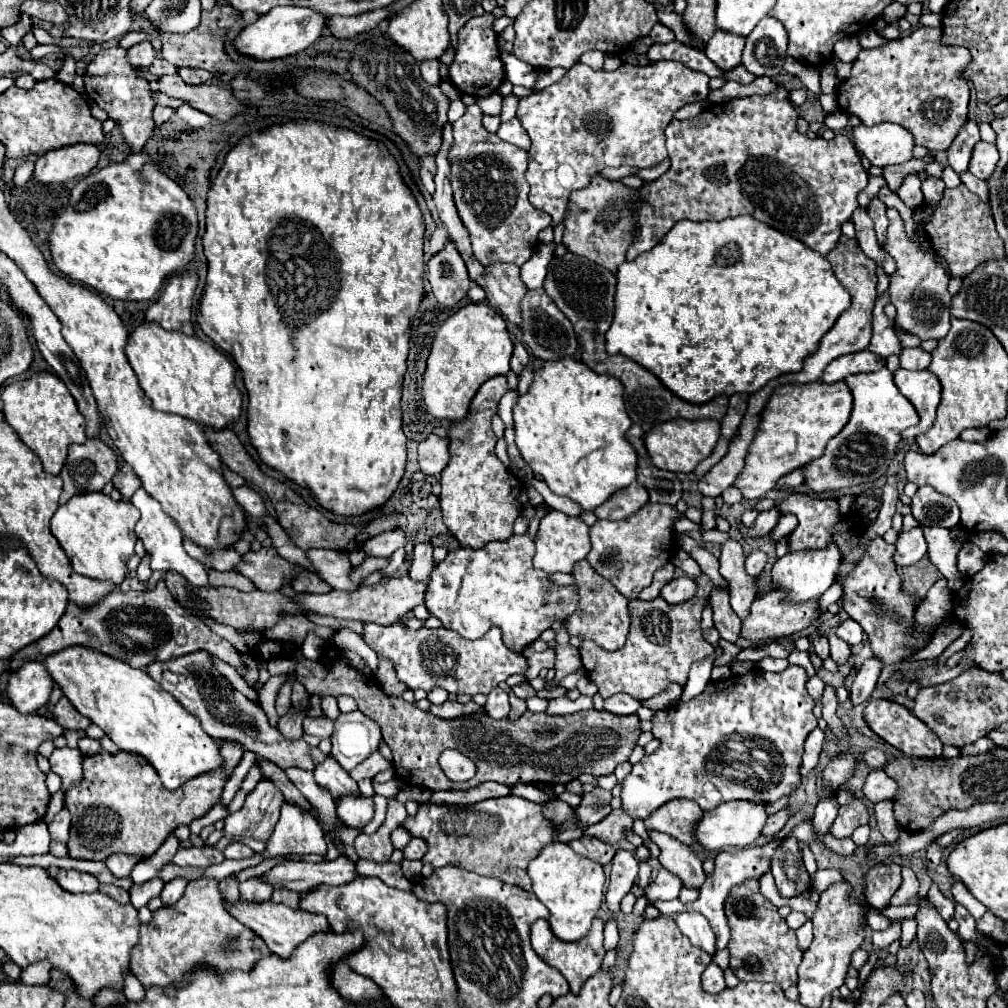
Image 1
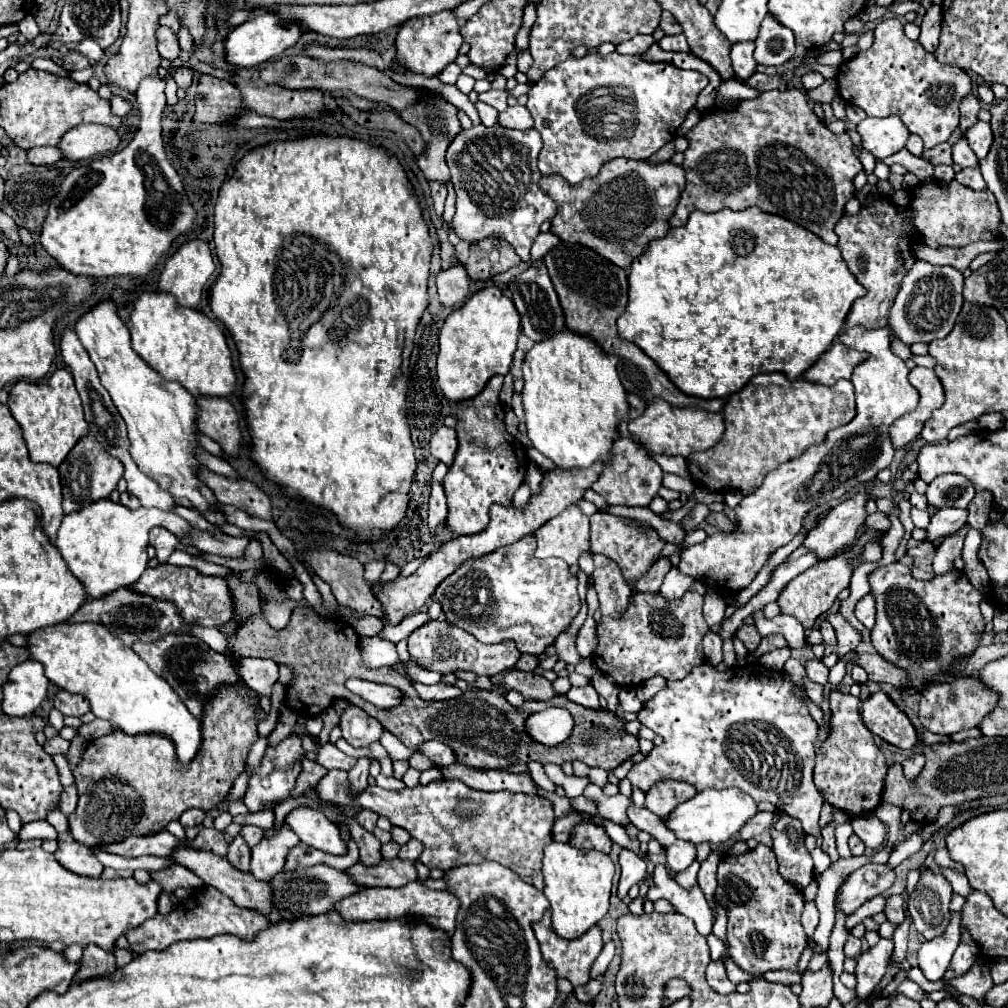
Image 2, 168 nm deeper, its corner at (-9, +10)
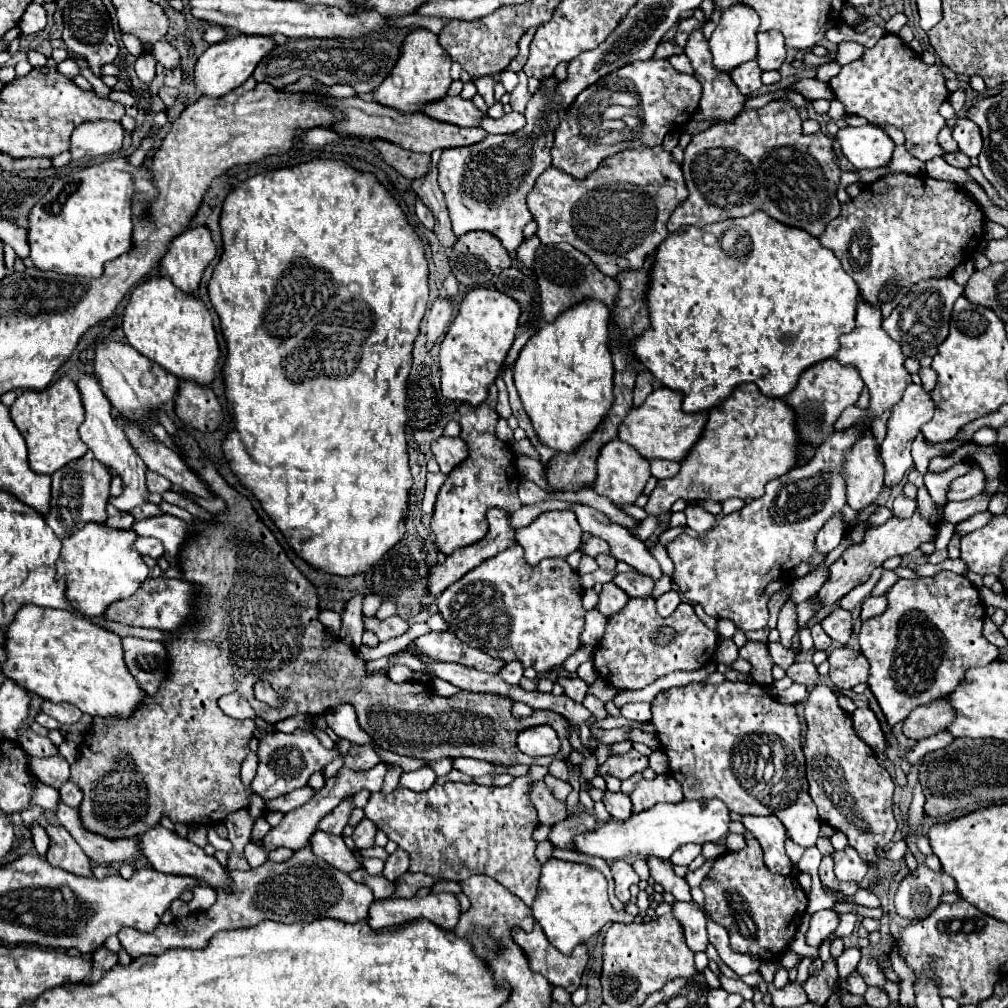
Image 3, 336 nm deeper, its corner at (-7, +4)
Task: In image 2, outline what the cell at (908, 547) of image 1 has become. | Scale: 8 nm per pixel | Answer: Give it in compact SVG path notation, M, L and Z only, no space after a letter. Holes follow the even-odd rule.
M949 507L949 509L939 509L937 515L931 517L931 523L927 527L927 539L935 539L941 535L949 535L957 529L961 529L967 521L967 509L957 509L957 507Z

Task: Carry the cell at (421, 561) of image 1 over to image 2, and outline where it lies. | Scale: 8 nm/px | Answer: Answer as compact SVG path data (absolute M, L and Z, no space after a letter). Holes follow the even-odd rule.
M431 481L431 497L429 497L429 529L431 533L435 533L437 525L441 521L445 521L447 517L447 501L445 501L445 493L443 493L443 487L439 481Z

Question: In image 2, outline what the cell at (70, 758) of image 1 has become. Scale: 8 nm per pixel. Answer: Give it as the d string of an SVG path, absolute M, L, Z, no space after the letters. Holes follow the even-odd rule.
M55 735L53 739L47 739L47 741L45 741L43 749L45 749L47 753L63 753L63 755L65 755L67 749L69 749L69 741L65 741L63 737Z

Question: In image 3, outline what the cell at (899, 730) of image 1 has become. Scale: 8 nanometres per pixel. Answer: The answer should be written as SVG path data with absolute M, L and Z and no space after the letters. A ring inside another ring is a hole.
M855 709L851 713L851 719L853 719L853 729L859 735L859 739L863 739L873 751L887 753L889 749L887 737L883 733L883 727L877 715L871 709Z

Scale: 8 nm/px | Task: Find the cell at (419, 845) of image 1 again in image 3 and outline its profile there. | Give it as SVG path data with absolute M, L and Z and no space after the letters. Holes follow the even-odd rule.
M397 849L393 855L389 855L389 859L385 861L385 869L383 869L383 875L389 879L389 881L395 881L399 875L403 875L405 871L409 869L409 855L407 851L401 851Z

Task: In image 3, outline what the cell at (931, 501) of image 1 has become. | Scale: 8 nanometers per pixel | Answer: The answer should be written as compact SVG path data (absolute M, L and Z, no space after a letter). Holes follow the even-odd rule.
M975 467L975 471L969 471L963 477L957 477L949 489L947 489L947 501L963 501L971 499L971 495L979 495L985 485L985 475L981 467Z

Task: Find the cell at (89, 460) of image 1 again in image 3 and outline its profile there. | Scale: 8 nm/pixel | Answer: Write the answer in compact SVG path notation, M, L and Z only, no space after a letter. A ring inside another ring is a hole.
M87 451L81 459L75 459L53 473L51 511L49 515L45 515L45 521L59 539L79 531L79 527L83 527L83 521L105 521L107 519L105 505L109 501L111 479L113 479L111 469L107 469L97 459L93 459L91 451Z

